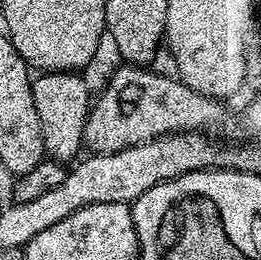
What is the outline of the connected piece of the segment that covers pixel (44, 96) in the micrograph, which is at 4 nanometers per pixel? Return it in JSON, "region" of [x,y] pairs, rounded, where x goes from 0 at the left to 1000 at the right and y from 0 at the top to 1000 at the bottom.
{"region":[[[165,277],[134,288],[123,308],[123,392],[138,392],[138,442],[153,450],[153,515],[169,531],[176,600],[226,623],[280,619],[303,596],[295,585],[318,581],[330,458],[352,412],[352,354],[345,369],[326,300],[299,277]]]}

